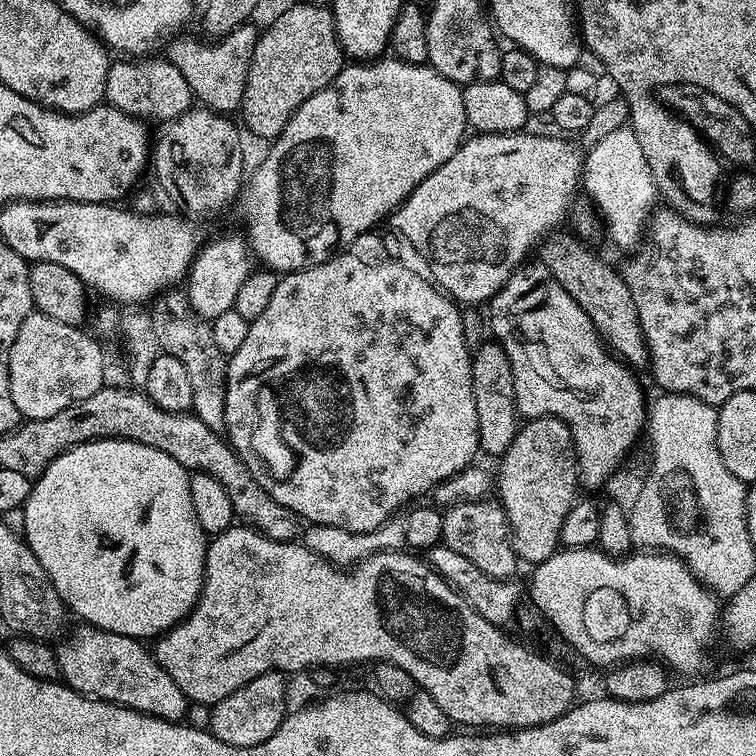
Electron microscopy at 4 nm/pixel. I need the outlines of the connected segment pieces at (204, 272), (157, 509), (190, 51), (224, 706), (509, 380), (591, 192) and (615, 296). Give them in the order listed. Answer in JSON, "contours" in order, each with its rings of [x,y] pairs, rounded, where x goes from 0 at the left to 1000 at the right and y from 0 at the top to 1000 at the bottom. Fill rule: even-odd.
{"contours":[[[[321,311],[291,312],[269,324],[254,343],[254,352],[246,366],[246,390],[259,417],[272,425],[288,421],[288,415],[299,415],[310,405],[310,394],[320,373],[325,373],[328,361],[336,354],[336,335],[328,327]]],[[[120,582],[112,587],[104,587],[87,595],[77,606],[71,606],[66,616],[61,616],[61,622],[42,644],[37,660],[32,663],[29,676],[32,716],[40,722],[45,738],[56,743],[56,754],[61,754],[71,780],[77,780],[77,786],[83,791],[86,806],[94,813],[97,810],[98,813],[107,815],[104,819],[110,824],[151,839],[167,839],[190,849],[194,848],[194,841],[210,843],[239,820],[245,820],[253,812],[254,803],[265,795],[278,709],[267,701],[257,680],[257,664],[251,659],[251,626],[247,619],[230,611],[225,601],[214,601],[214,595],[204,595],[204,590],[193,590],[188,585],[176,582]]],[[[337,30],[316,32],[302,48],[290,49],[280,58],[263,58],[259,53],[238,45],[224,52],[220,58],[220,78],[235,93],[241,93],[241,103],[251,114],[255,128],[269,142],[282,143],[284,148],[298,151],[316,149],[317,136],[325,119],[325,98],[331,93],[331,77],[336,71],[341,37]]],[[[366,888],[353,889],[325,902],[325,907],[310,913],[310,918],[279,933],[278,967],[280,972],[304,987],[316,989],[335,989],[352,981],[352,976],[357,976],[357,971],[362,971],[362,966],[368,966],[368,960],[373,960],[377,947],[384,940],[381,910],[376,906],[376,899],[377,896]]],[[[660,452],[636,454],[623,467],[624,509],[627,511],[627,538],[632,542],[632,574],[635,575],[635,598],[647,598],[652,606],[667,602],[667,597],[680,585],[685,565],[685,546],[680,526],[680,495],[675,474]]],[[[833,167],[812,172],[794,184],[774,205],[769,242],[771,253],[780,259],[784,274],[792,275],[847,275],[847,294],[856,298],[852,280],[862,280],[870,255],[858,214],[844,189],[843,177]]],[[[735,304],[720,313],[712,324],[713,348],[728,357],[733,373],[775,410],[780,426],[786,426],[788,440],[799,451],[800,460],[824,476],[832,487],[847,489],[857,481],[857,459],[849,442],[849,431],[844,426],[844,413],[839,397],[833,394],[833,384],[828,378],[824,364],[815,360],[787,333],[776,328],[774,319],[755,306]]]]}

